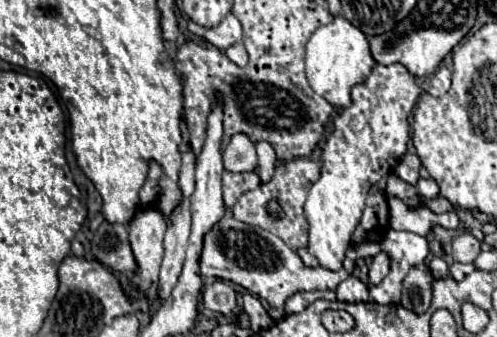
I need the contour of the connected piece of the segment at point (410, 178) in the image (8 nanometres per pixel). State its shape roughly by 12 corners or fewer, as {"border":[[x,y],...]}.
{"border":[[405,154],[395,174],[415,186],[419,180],[419,156]]}

